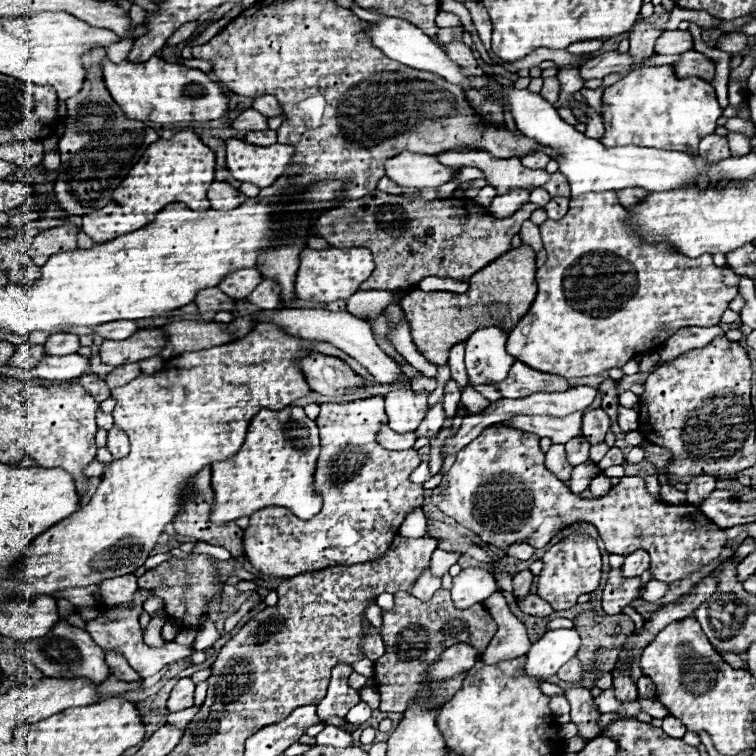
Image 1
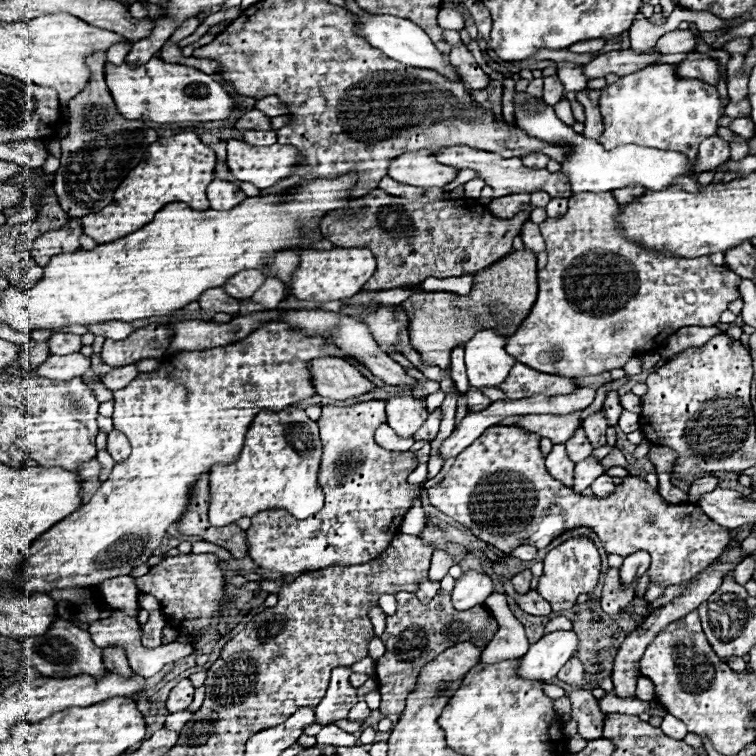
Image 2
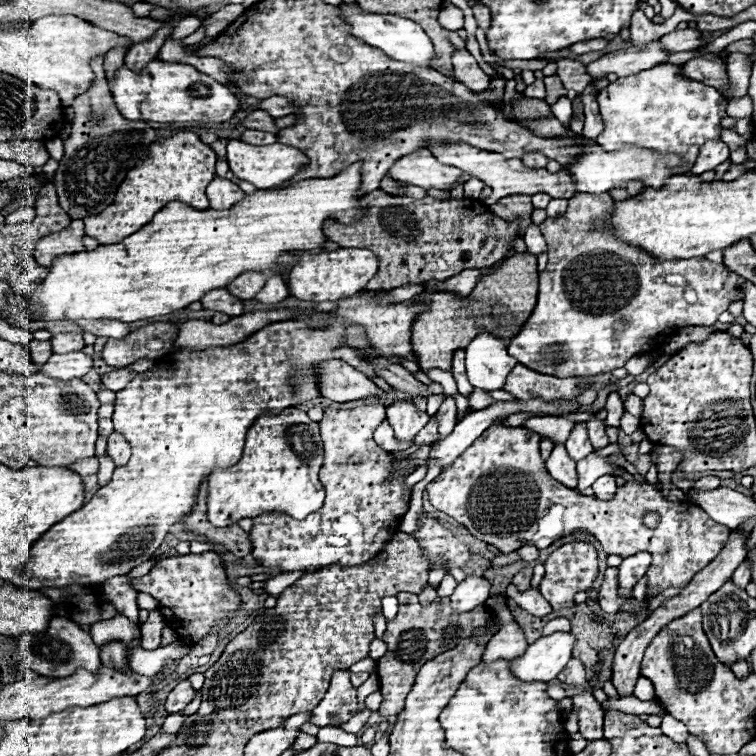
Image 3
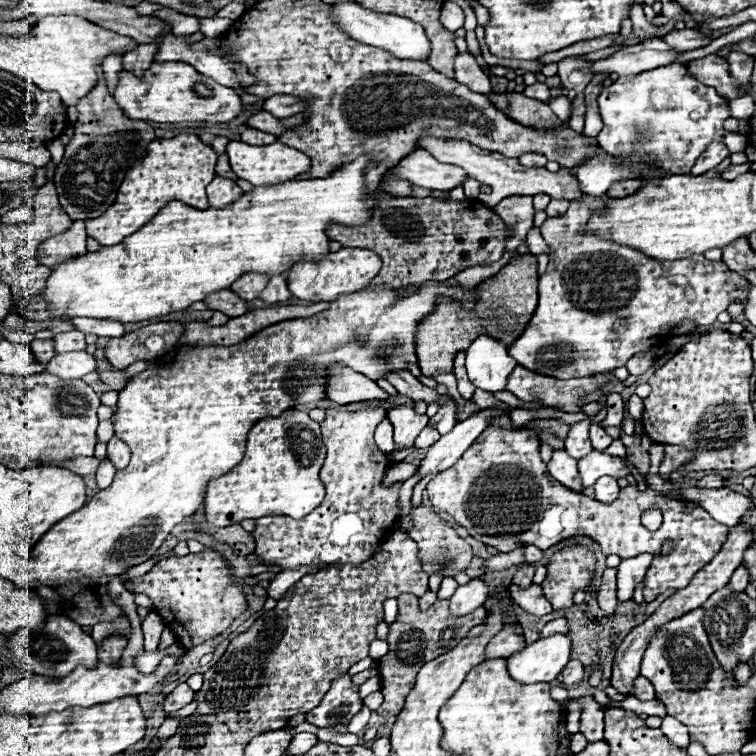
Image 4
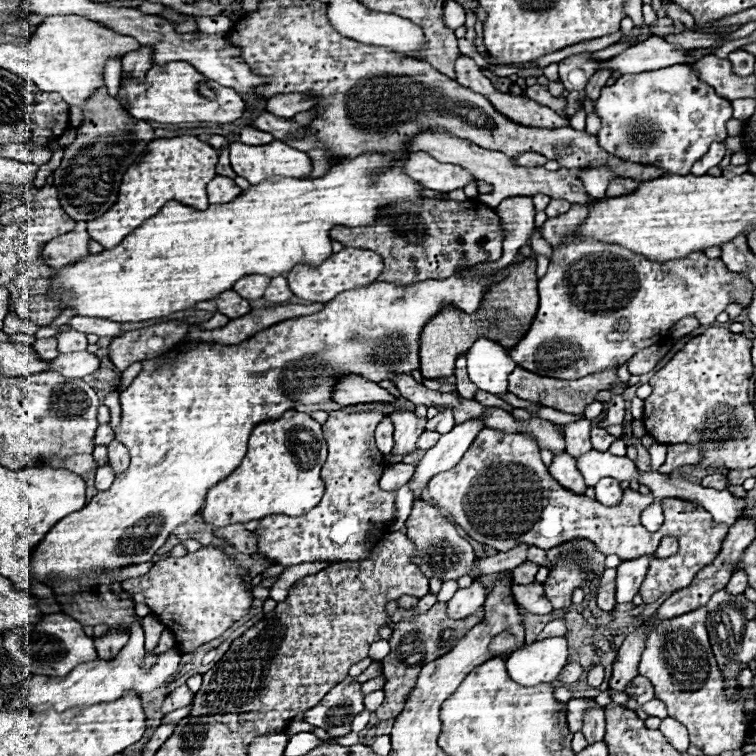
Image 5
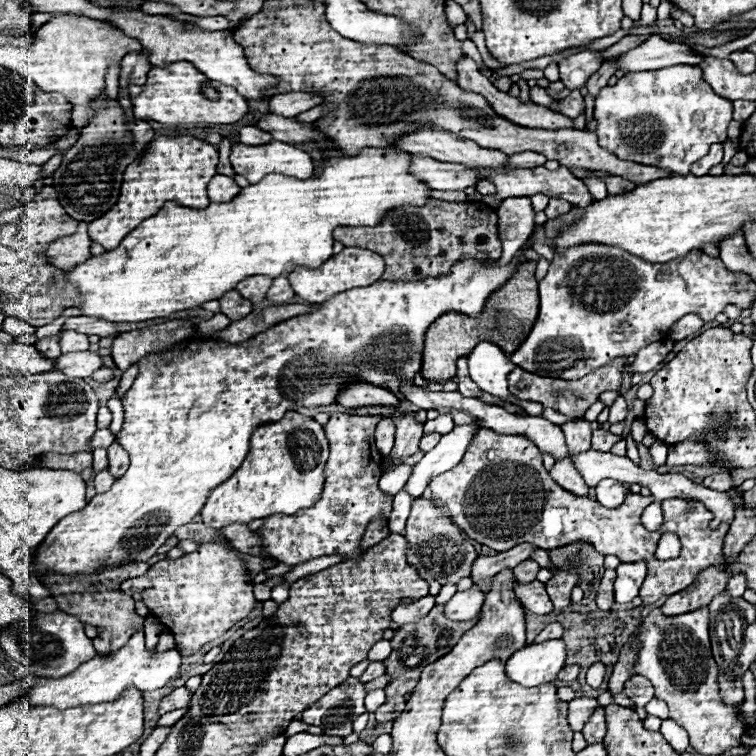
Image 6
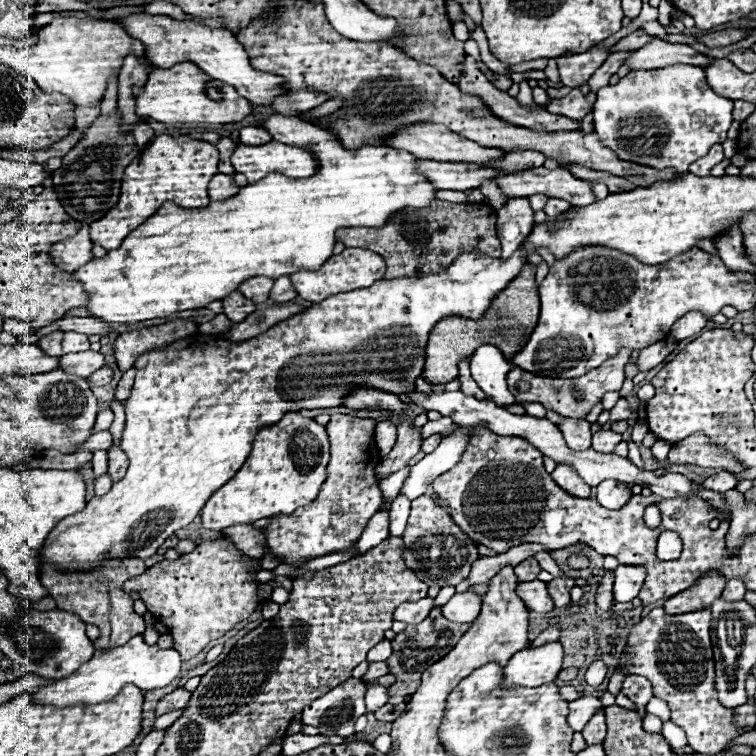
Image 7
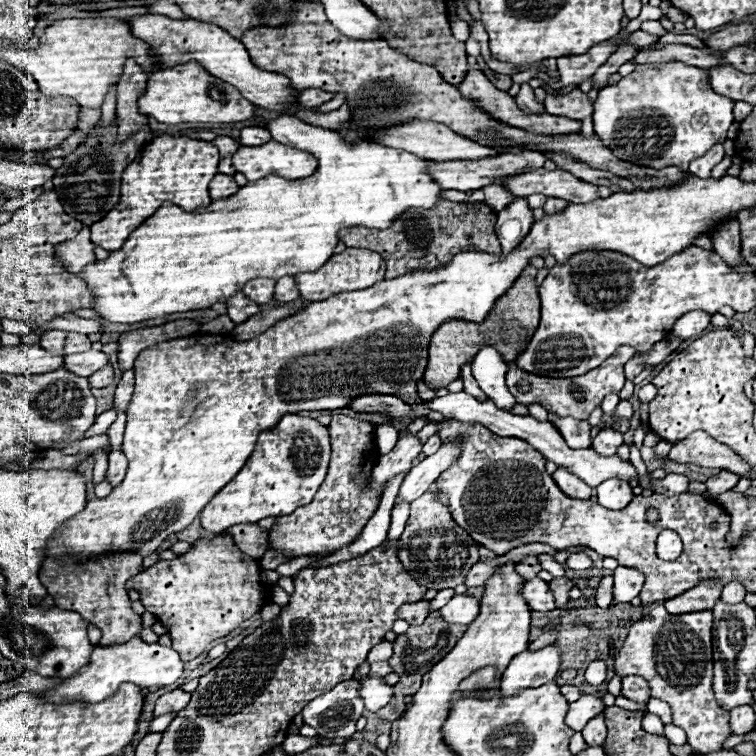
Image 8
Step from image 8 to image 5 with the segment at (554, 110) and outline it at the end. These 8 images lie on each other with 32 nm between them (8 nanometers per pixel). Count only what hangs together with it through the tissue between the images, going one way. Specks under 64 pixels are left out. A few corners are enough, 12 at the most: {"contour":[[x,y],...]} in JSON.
{"contour":[[578,92],[566,96],[566,116],[572,118],[580,110]]}

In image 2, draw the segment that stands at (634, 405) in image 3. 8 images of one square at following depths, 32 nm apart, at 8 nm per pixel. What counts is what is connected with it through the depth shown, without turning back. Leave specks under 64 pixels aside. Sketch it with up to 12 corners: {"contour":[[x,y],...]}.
{"contour":[[628,392],[620,397],[622,407],[636,414],[642,411],[641,398]]}

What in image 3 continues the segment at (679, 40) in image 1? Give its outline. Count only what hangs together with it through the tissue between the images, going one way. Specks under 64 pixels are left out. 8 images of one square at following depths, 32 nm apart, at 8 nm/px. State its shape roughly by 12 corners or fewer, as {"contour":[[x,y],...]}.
{"contour":[[674,30],[660,38],[668,52],[706,46],[698,30]]}

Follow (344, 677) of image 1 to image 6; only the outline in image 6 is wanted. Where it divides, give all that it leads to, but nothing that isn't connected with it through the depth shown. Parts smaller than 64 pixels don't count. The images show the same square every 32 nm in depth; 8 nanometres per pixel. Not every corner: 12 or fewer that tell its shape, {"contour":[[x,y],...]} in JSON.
{"contour":[[346,678],[302,712],[326,736],[348,736],[364,714],[364,684]]}

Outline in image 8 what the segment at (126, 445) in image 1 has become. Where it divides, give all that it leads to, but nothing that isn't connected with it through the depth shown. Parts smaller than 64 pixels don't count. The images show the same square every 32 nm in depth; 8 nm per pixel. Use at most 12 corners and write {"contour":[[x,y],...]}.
{"contour":[[110,452],[108,482],[124,480],[128,460],[122,452]]}

